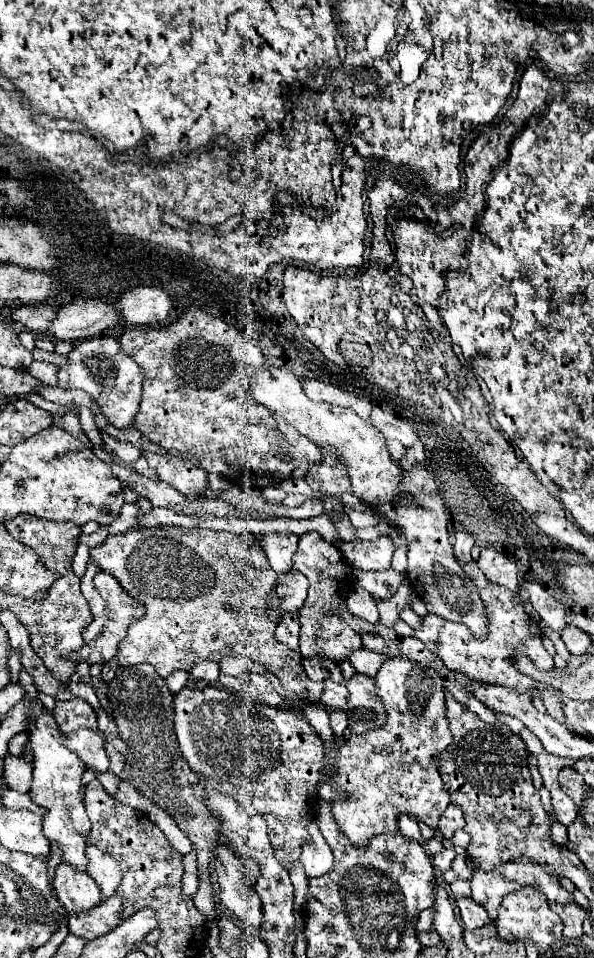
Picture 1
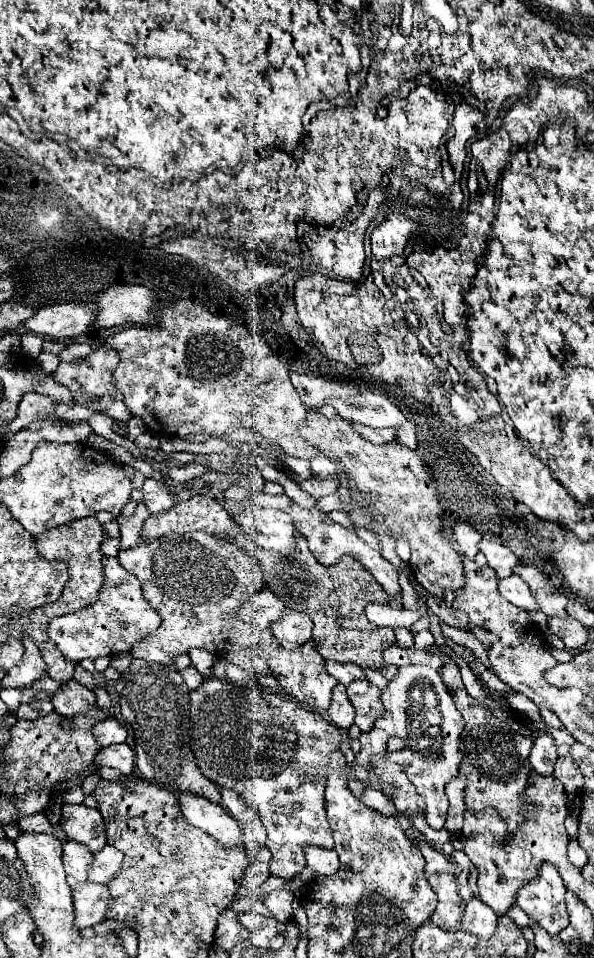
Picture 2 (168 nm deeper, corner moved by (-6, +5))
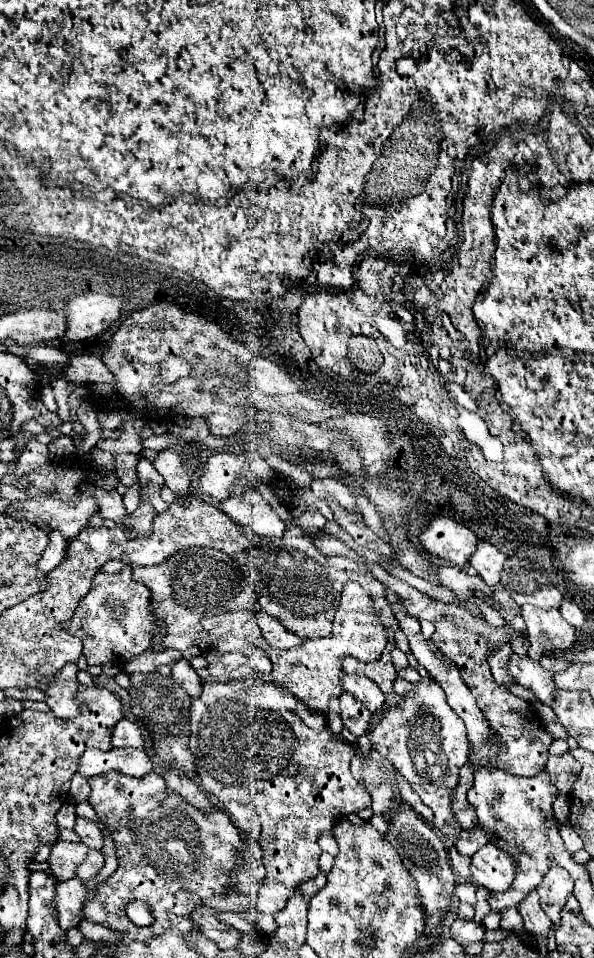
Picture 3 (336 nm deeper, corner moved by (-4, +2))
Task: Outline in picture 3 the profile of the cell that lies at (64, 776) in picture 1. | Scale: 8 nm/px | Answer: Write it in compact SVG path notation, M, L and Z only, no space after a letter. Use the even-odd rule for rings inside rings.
M77 818L75 822L75 834L81 838L81 842L85 842L89 848L103 848L103 838L101 838L101 830L93 820L87 818Z

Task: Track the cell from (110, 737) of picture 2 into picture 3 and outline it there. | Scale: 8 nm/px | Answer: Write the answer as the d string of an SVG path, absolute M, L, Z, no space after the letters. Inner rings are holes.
M125 718L119 720L113 728L113 734L111 734L111 746L113 748L125 748L125 746L143 748L141 730L131 720L125 720Z

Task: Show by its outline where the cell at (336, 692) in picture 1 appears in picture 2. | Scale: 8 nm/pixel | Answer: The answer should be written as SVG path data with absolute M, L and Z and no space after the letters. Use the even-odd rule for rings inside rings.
M339 683L339 685L335 687L335 691L331 693L331 697L333 697L333 699L331 699L331 705L329 705L329 709L327 709L331 721L333 721L337 727L341 727L341 729L349 729L349 725L353 723L355 711L353 711L353 707L351 707L347 695L345 695L345 687Z

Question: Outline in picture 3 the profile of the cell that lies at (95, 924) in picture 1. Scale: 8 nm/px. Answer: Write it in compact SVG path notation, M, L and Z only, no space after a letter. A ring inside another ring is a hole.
M73 878L69 882L59 882L57 886L57 920L61 928L71 930L83 918L83 906L87 900L87 886L83 880Z

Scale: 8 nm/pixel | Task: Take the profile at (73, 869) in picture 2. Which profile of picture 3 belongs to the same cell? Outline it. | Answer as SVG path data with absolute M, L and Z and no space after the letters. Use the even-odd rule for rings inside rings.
M57 842L51 848L51 856L49 856L49 868L53 872L53 876L59 882L71 880L77 876L77 866L87 858L87 844L83 842Z

